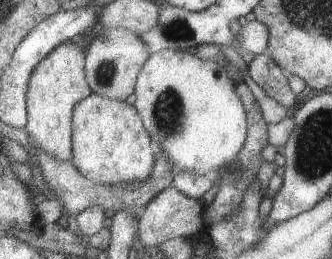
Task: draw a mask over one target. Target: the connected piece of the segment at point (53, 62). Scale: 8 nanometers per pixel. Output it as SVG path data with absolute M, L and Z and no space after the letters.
M74 40L67 41L55 47L31 73L27 91L29 123L25 128L49 157L65 160L73 157L73 109L93 93L87 83L86 59L85 49Z

